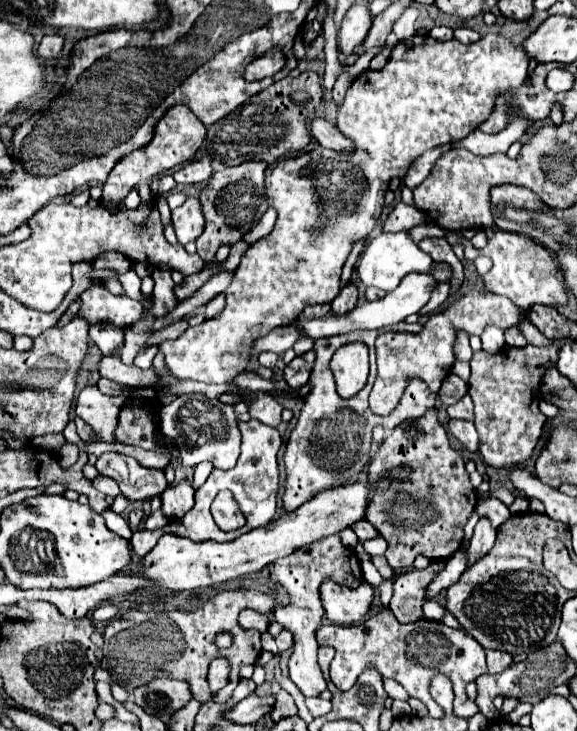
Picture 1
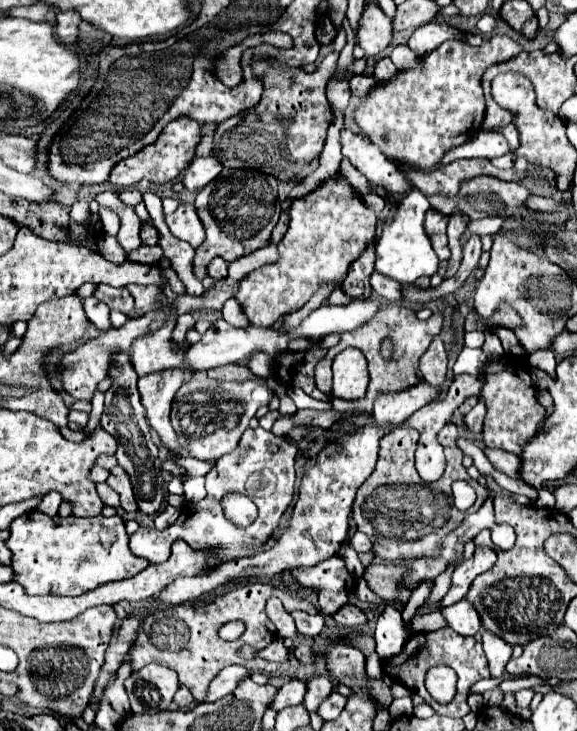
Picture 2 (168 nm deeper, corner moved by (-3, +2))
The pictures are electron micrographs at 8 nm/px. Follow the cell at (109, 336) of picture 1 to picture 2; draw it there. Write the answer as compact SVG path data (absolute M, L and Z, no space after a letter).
M92 296L86 298L86 300L82 300L82 304L84 304L84 310L86 310L88 320L90 320L100 332L108 332L108 330L114 328L112 322L110 322L110 308L106 308L106 304L94 300Z

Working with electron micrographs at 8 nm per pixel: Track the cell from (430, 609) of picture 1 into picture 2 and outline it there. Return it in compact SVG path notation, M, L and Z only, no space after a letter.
M466 600L440 608L440 612L442 612L444 620L448 622L448 626L462 636L474 636L480 628L478 612L474 612L474 606L470 606L470 602L466 602Z

